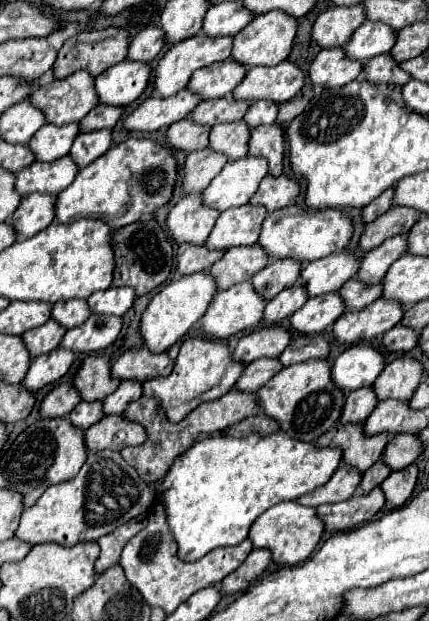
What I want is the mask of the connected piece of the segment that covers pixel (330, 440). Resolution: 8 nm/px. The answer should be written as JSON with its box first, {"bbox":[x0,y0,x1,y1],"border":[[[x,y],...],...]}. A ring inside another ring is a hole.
{"bbox":[315,425,387,473],"border":[[[335,425],[327,433],[323,433],[315,445],[319,449],[339,447],[343,451],[343,461],[365,473],[365,469],[379,461],[379,455],[383,453],[387,439],[387,433],[371,437],[363,435],[363,425]]]}

